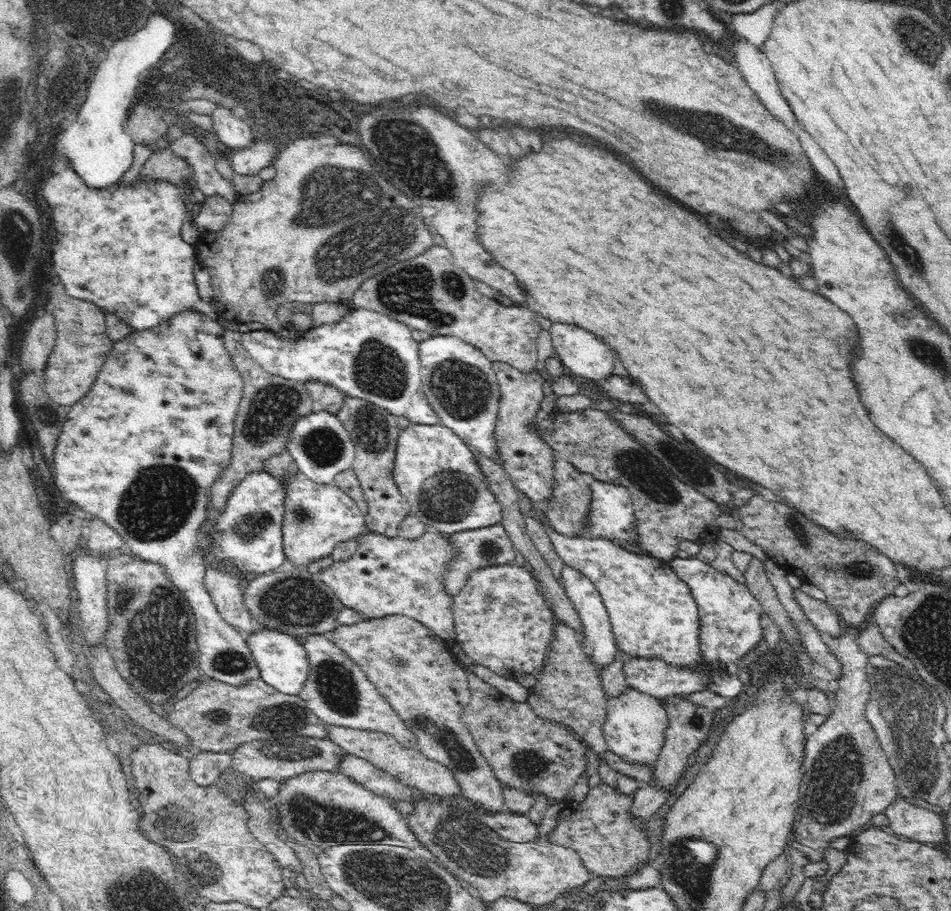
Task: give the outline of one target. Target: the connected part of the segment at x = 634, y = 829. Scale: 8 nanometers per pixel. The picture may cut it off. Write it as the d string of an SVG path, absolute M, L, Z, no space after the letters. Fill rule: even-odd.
M598 786L586 794L580 804L570 804L550 834L550 841L566 849L578 851L582 864L594 875L615 878L648 860L652 845L646 835L646 822L632 814L632 796L620 796L613 787Z

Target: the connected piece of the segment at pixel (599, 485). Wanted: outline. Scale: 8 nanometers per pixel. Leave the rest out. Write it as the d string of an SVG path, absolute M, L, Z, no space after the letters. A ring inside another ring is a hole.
M594 481L589 485L591 488L592 502L589 506L589 518L584 519L583 537L588 539L601 539L628 546L639 546L638 530L643 525L637 520L634 512L633 498L624 486L617 483L606 483L605 481Z

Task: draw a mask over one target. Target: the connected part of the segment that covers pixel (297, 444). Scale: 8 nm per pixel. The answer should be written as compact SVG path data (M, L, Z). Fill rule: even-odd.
M316 410L310 416L300 418L290 434L288 452L294 457L299 470L312 482L322 486L332 485L337 474L352 469L356 449L346 425L334 414Z

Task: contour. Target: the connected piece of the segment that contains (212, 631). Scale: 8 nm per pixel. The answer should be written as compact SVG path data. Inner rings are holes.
M186 310L182 314L176 314L162 326L156 326L152 330L132 331L120 342L114 343L107 355L106 362L103 363L102 370L98 372L94 386L80 402L71 406L72 410L64 422L64 428L58 438L58 446L56 446L56 484L66 500L75 502L79 510L84 508L85 516L93 516L113 528L130 546L130 550L135 556L146 562L157 562L163 568L169 581L182 591L196 618L195 632L199 647L198 666L203 677L212 678L227 685L242 685L248 681L261 680L258 663L249 649L250 642L244 642L240 632L224 622L222 614L216 609L210 593L206 590L206 585L203 584L208 570L206 531L204 531L207 519L210 518L210 515L206 513L210 510L210 499L208 498L210 498L210 490L212 490L214 482L218 482L218 478L222 478L224 468L230 466L231 447L234 446L234 418L237 416L240 400L242 400L242 375L238 374L237 367L234 367L230 360L230 354L226 352L222 334L224 334L224 328L217 321L197 311Z

